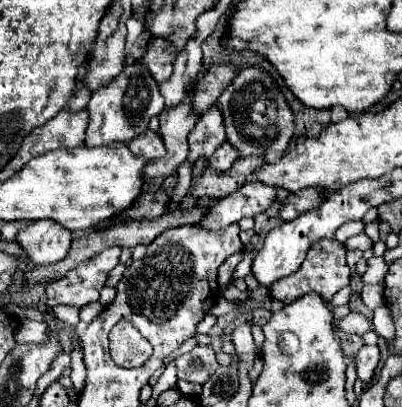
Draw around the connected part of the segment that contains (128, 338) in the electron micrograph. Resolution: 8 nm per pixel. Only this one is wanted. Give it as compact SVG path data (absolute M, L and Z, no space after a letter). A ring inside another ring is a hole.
M118 322L110 334L110 356L118 366L137 368L151 357L153 349L150 342L146 342L130 322Z

